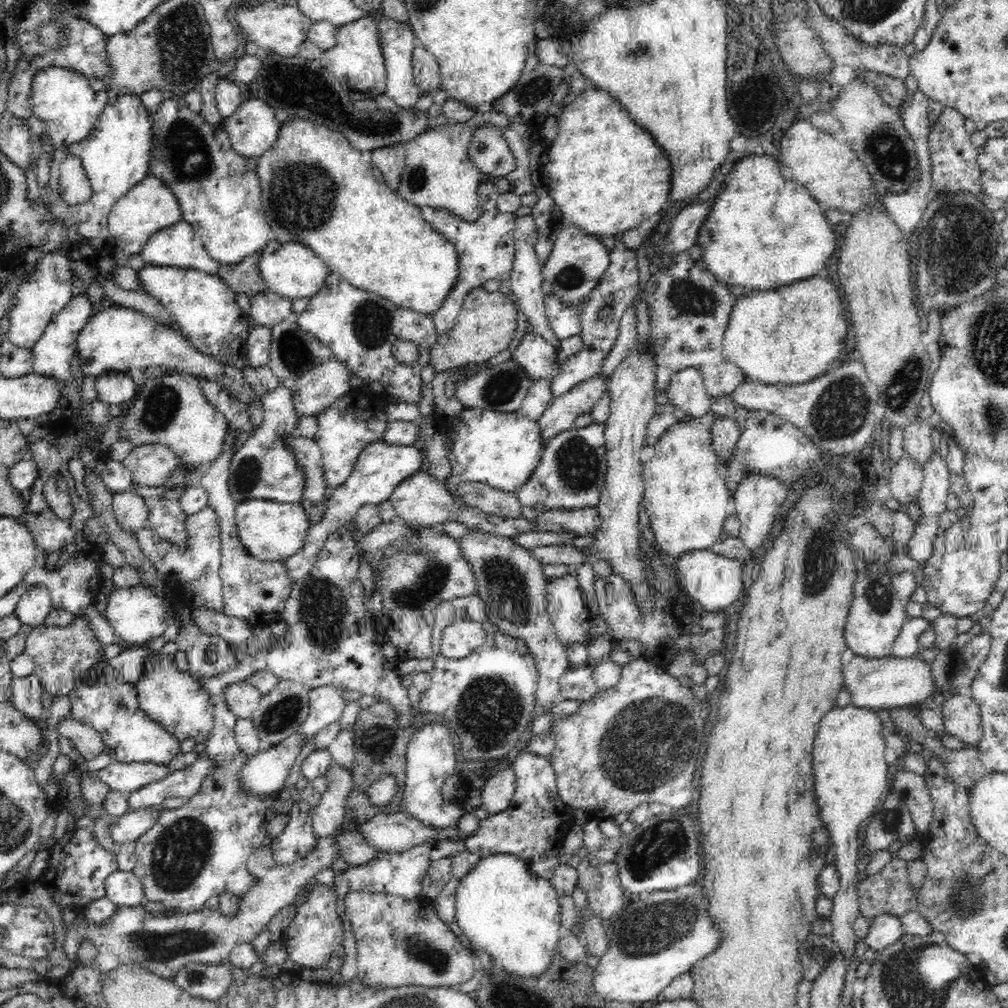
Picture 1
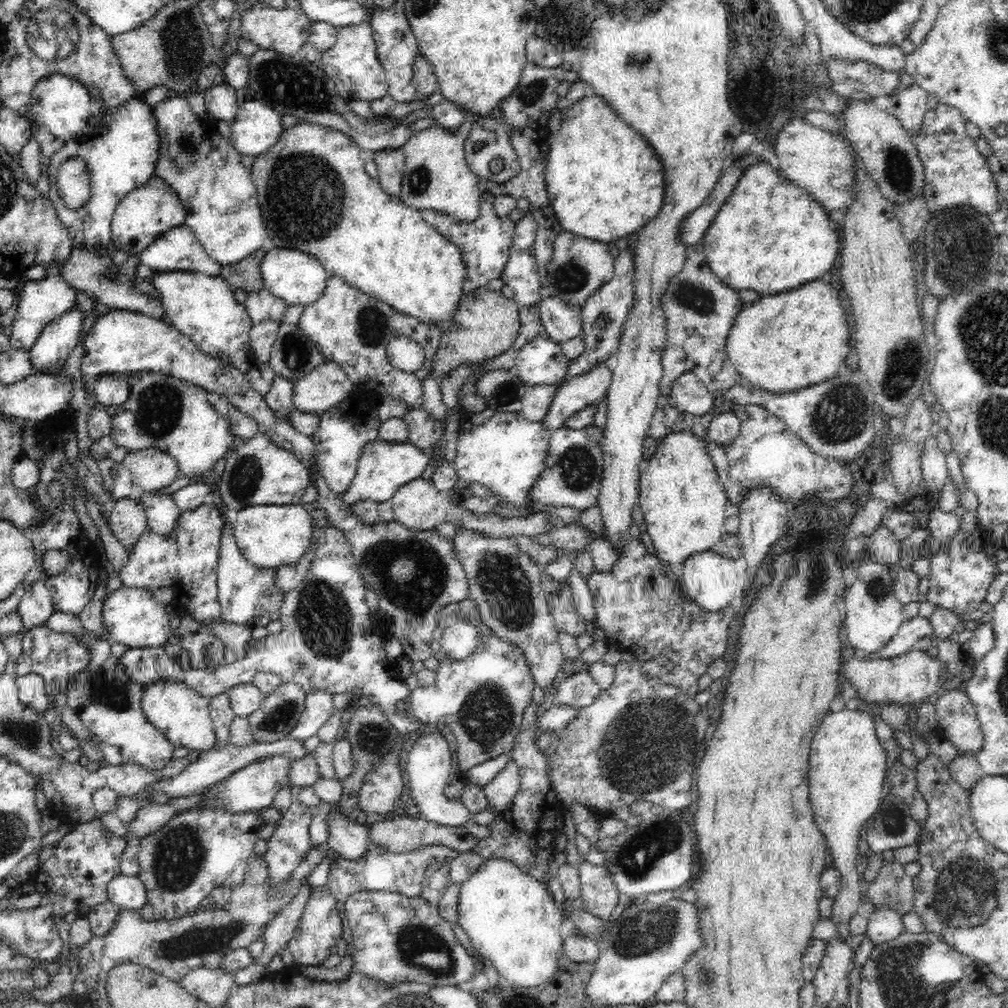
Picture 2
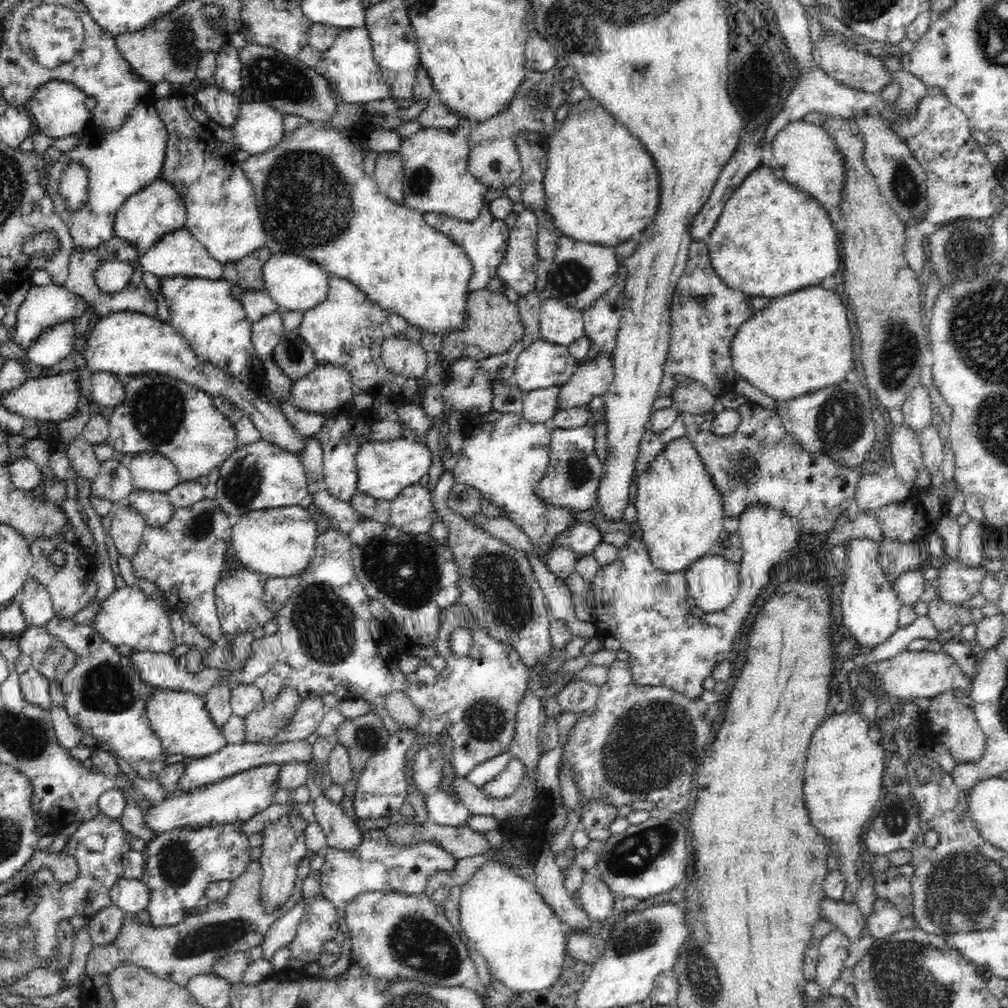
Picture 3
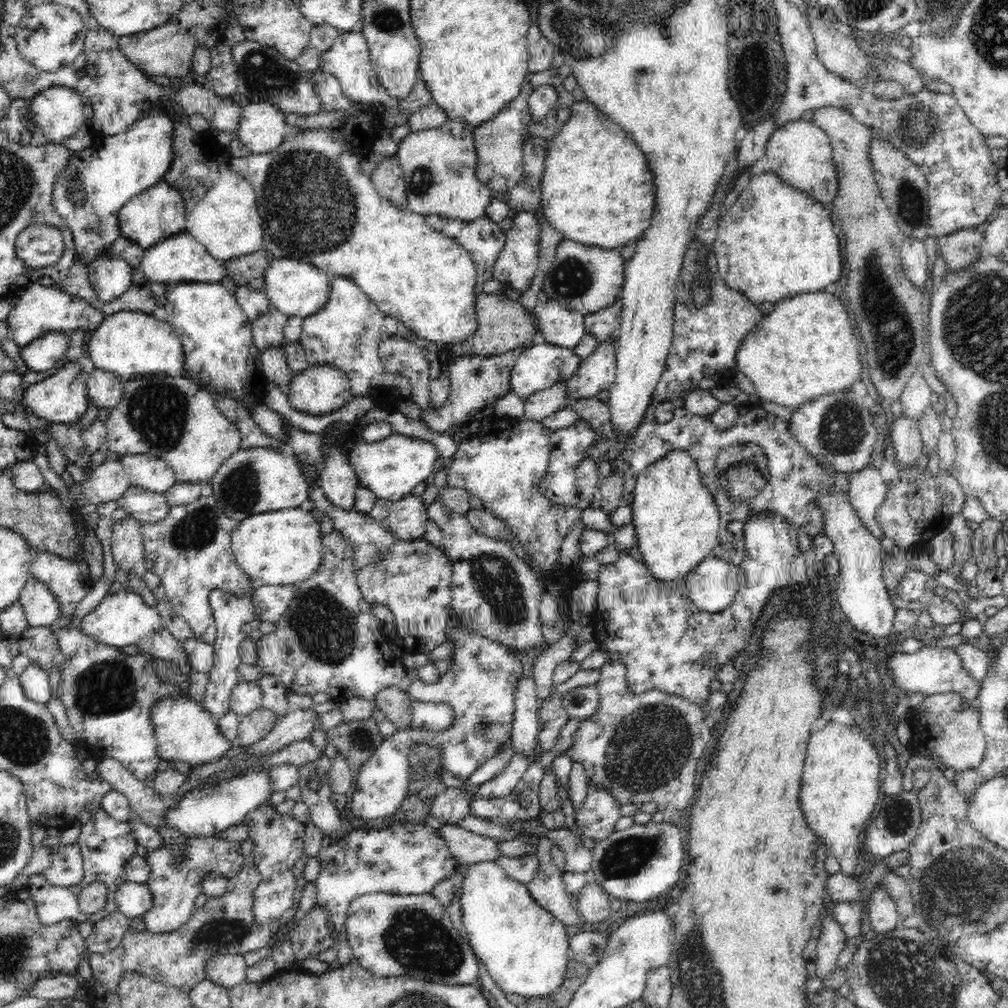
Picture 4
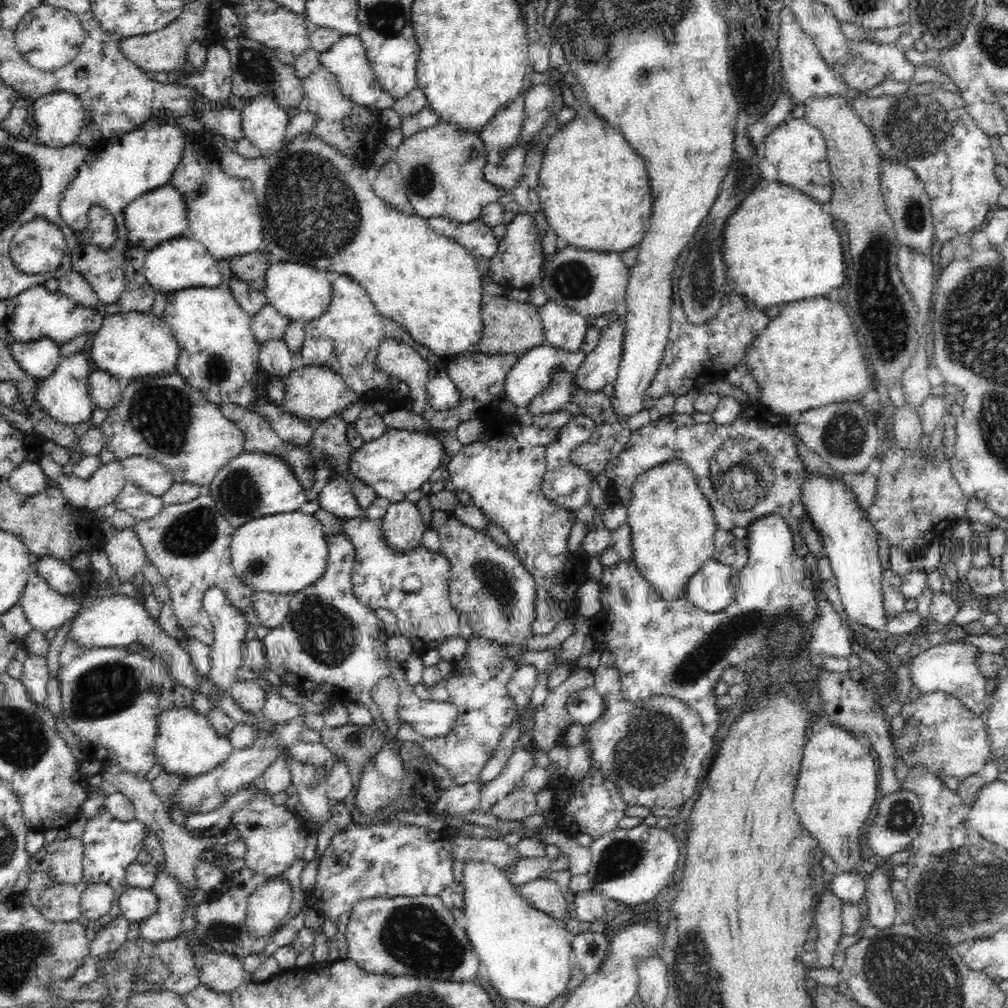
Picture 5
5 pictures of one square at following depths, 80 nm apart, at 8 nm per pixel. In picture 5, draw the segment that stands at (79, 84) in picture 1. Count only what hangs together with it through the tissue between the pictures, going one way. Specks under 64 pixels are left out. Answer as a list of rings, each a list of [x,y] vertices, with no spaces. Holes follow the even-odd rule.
[[[54,91],[30,102],[31,124],[38,128],[38,142],[50,148],[73,144],[81,134],[84,103],[66,91]]]

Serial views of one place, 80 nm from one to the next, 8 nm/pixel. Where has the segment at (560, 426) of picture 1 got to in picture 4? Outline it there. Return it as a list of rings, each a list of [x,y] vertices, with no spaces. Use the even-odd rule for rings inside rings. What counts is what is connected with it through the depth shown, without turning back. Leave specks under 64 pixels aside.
[[[618,324],[616,330],[612,332],[612,338],[600,342],[594,352],[583,359],[580,366],[576,369],[576,372],[567,380],[566,396],[572,399],[573,403],[576,398],[590,398],[590,396],[596,396],[599,392],[602,392],[602,390],[608,390],[615,381],[615,370],[617,367],[615,363],[615,344],[617,343],[619,335],[619,326],[620,324]]]

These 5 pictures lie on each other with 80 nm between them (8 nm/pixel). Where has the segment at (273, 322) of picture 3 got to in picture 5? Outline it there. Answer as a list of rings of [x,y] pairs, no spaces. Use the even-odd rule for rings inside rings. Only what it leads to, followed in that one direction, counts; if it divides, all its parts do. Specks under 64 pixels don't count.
[[[266,303],[251,317],[251,332],[254,333],[259,343],[280,339],[283,338],[290,321],[287,316],[282,316],[274,306]]]

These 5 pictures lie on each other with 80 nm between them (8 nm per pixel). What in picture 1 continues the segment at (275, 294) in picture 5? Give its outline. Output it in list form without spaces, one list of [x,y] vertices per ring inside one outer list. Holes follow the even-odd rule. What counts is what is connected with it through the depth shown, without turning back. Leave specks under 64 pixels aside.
[[[274,238],[261,251],[259,269],[264,283],[268,289],[287,299],[306,298],[310,300],[321,290],[325,279],[330,274],[330,270],[322,258],[300,242],[292,241],[280,244],[280,241],[276,241]]]

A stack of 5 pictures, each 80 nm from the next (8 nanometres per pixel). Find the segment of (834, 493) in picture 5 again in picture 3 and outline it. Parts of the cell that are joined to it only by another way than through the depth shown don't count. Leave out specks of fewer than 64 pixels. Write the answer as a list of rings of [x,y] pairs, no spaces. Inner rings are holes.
[[[860,538],[842,544],[847,548],[847,563],[843,570],[845,580],[840,596],[844,627],[860,646],[874,648],[890,638],[899,628],[900,601],[878,561],[878,543]]]

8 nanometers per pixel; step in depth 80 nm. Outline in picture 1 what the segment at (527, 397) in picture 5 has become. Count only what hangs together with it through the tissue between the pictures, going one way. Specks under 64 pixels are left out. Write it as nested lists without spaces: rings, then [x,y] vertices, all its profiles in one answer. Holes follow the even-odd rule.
[[[526,333],[516,347],[513,359],[524,367],[530,379],[551,381],[559,371],[555,348],[538,333]]]

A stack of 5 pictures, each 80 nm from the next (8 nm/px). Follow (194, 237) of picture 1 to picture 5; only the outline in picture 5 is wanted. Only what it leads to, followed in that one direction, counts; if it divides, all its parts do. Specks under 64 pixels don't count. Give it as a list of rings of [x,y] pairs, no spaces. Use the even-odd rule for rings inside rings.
[[[179,236],[158,243],[148,250],[144,261],[144,275],[154,290],[166,293],[178,292],[188,287],[204,286],[218,287],[222,281],[222,274],[217,261],[207,248],[196,239]]]

